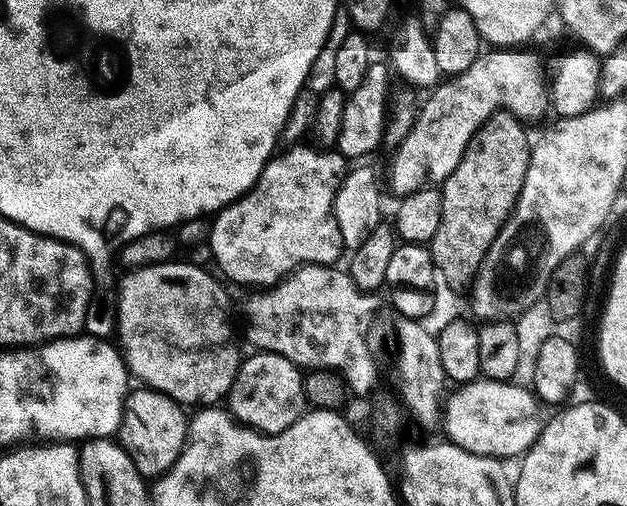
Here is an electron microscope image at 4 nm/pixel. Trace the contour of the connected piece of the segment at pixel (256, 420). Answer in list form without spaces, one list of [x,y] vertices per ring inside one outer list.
[[[262,351],[252,354],[240,360],[239,370],[225,398],[226,408],[240,425],[248,425],[258,433],[280,433],[285,427],[293,427],[309,408],[304,370],[285,359],[285,355]]]

